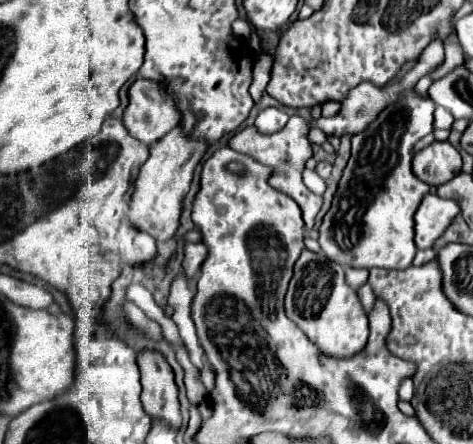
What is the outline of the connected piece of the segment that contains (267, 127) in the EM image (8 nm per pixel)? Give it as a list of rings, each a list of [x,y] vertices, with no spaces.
[[[266,108],[258,114],[254,125],[262,134],[272,134],[278,132],[286,122],[288,114],[284,114],[280,108]]]

